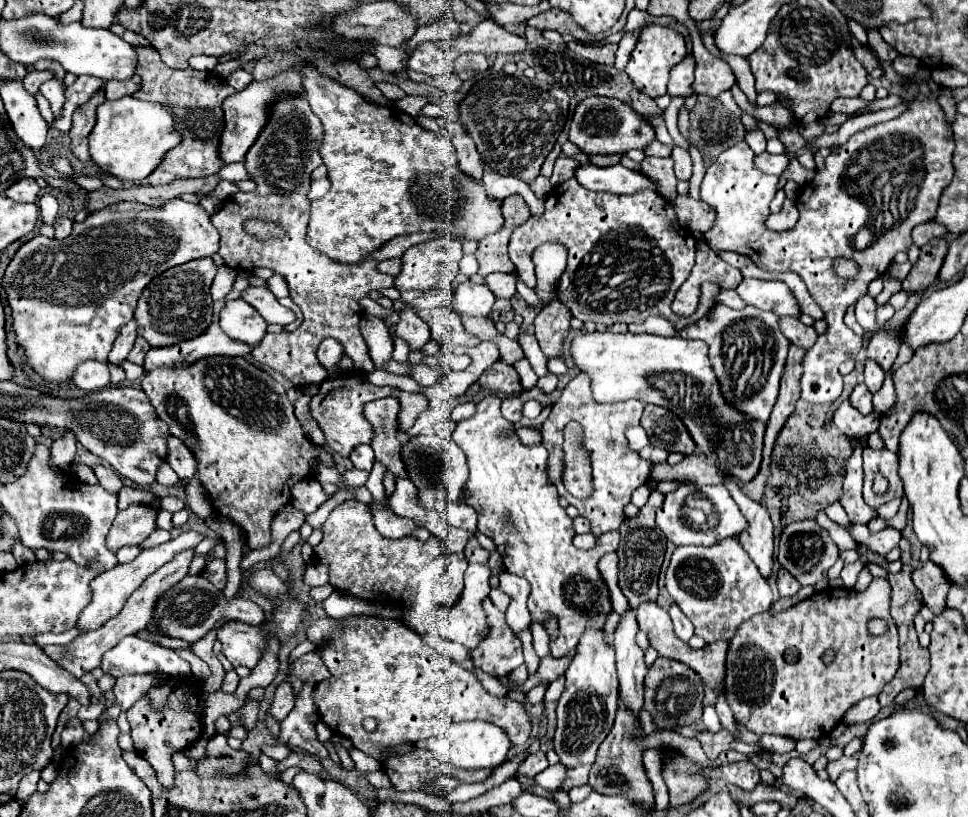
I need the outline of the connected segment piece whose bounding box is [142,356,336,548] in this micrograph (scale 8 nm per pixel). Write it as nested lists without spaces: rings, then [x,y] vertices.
[[[208,356],[208,358],[198,360],[196,364],[190,364],[190,366],[186,366],[186,368],[154,368],[154,372],[148,372],[148,374],[142,378],[142,390],[146,392],[146,396],[148,396],[150,404],[154,406],[156,414],[170,426],[170,434],[176,436],[176,438],[180,438],[180,440],[194,452],[194,456],[196,456],[196,460],[198,460],[198,480],[200,480],[200,484],[206,488],[206,492],[210,494],[210,500],[212,500],[214,510],[216,510],[218,514],[222,514],[222,516],[228,516],[228,518],[234,520],[240,528],[244,528],[244,532],[246,532],[246,542],[248,542],[250,548],[262,548],[262,546],[266,546],[266,544],[270,542],[270,524],[272,524],[274,516],[278,514],[278,510],[280,510],[284,504],[290,502],[290,488],[292,488],[296,482],[304,480],[306,476],[310,476],[310,462],[314,462],[316,458],[320,458],[324,464],[336,466],[336,464],[332,462],[330,452],[328,452],[326,448],[316,448],[316,446],[308,440],[308,436],[302,432],[300,422],[298,422],[296,416],[294,416],[294,406],[290,404],[290,400],[288,400],[288,396],[286,396],[282,384],[276,382],[268,372],[264,372],[264,370],[260,370],[258,366],[250,364],[246,358]]]

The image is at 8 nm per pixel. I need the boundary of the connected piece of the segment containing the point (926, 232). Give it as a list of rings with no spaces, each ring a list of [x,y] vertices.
[[[930,220],[930,222],[920,224],[920,226],[916,226],[916,228],[912,230],[912,240],[914,240],[916,246],[924,246],[924,244],[930,242],[932,238],[936,238],[936,236],[944,236],[946,232],[948,232],[948,230],[946,230],[942,224]]]

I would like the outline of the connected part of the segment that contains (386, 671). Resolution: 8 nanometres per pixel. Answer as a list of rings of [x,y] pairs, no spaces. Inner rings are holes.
[[[358,616],[348,618],[346,630],[336,630],[334,640],[320,650],[320,656],[324,664],[328,666],[334,680],[324,680],[314,690],[314,700],[318,704],[320,720],[332,728],[332,732],[350,738],[352,744],[366,752],[368,756],[380,760],[380,750],[396,744],[414,744],[416,736],[426,738],[432,734],[432,718],[448,720],[447,729],[451,724],[458,724],[462,720],[484,720],[500,726],[510,742],[514,746],[522,746],[530,738],[532,722],[530,714],[526,712],[524,704],[518,700],[512,700],[510,696],[494,696],[484,690],[484,686],[474,678],[474,674],[466,668],[462,668],[458,662],[444,658],[440,654],[434,654],[428,644],[422,642],[422,638],[402,624],[400,620],[384,620],[384,618],[372,618],[372,616]],[[364,718],[376,720],[376,730],[366,732],[362,728]]]

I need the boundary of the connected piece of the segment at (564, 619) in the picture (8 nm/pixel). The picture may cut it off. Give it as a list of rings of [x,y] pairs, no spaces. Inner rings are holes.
[[[496,394],[484,396],[476,404],[474,416],[460,420],[456,424],[452,438],[456,440],[456,444],[464,450],[464,454],[468,458],[470,480],[466,484],[466,494],[468,494],[468,504],[478,512],[478,530],[494,540],[494,544],[496,544],[496,548],[502,556],[506,572],[518,574],[518,576],[522,576],[530,582],[528,610],[532,614],[532,620],[544,622],[548,618],[548,614],[558,618],[560,634],[558,634],[556,642],[552,644],[552,656],[562,658],[564,654],[568,654],[570,648],[574,648],[578,644],[578,638],[584,632],[584,628],[594,626],[594,628],[602,630],[602,626],[604,626],[606,614],[610,612],[610,596],[608,596],[606,584],[602,582],[602,578],[598,574],[596,564],[598,564],[600,556],[618,548],[620,534],[618,534],[618,530],[602,534],[597,538],[597,545],[594,550],[581,550],[572,546],[572,536],[574,536],[572,518],[558,504],[556,486],[550,484],[550,480],[546,476],[548,452],[546,452],[544,444],[524,446],[520,442],[520,438],[516,436],[516,432],[512,428],[512,422],[502,418],[500,402],[502,400]],[[506,512],[510,514],[514,528],[504,526],[504,514]]]

